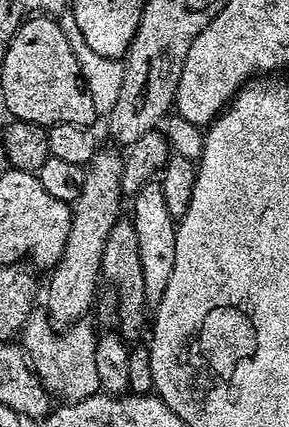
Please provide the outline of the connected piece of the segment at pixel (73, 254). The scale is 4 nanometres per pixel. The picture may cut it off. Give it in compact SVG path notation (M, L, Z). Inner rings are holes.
M101 147L94 154L90 170L84 173L82 194L72 208L72 225L66 240L66 250L56 267L51 269L48 280L49 319L58 326L70 326L81 319L80 316L92 304L96 296L96 283L101 283L100 267L102 254L106 250L106 238L121 219L120 199L124 156Z

